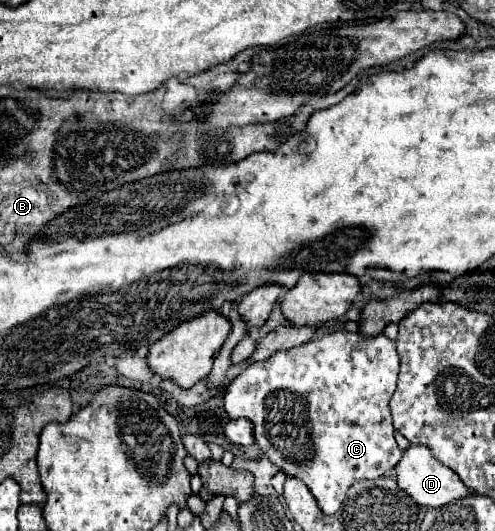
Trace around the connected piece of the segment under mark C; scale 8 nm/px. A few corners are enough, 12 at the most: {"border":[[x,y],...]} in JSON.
{"border":[[338,330],[250,364],[228,418],[334,514],[402,458],[400,356]]}

